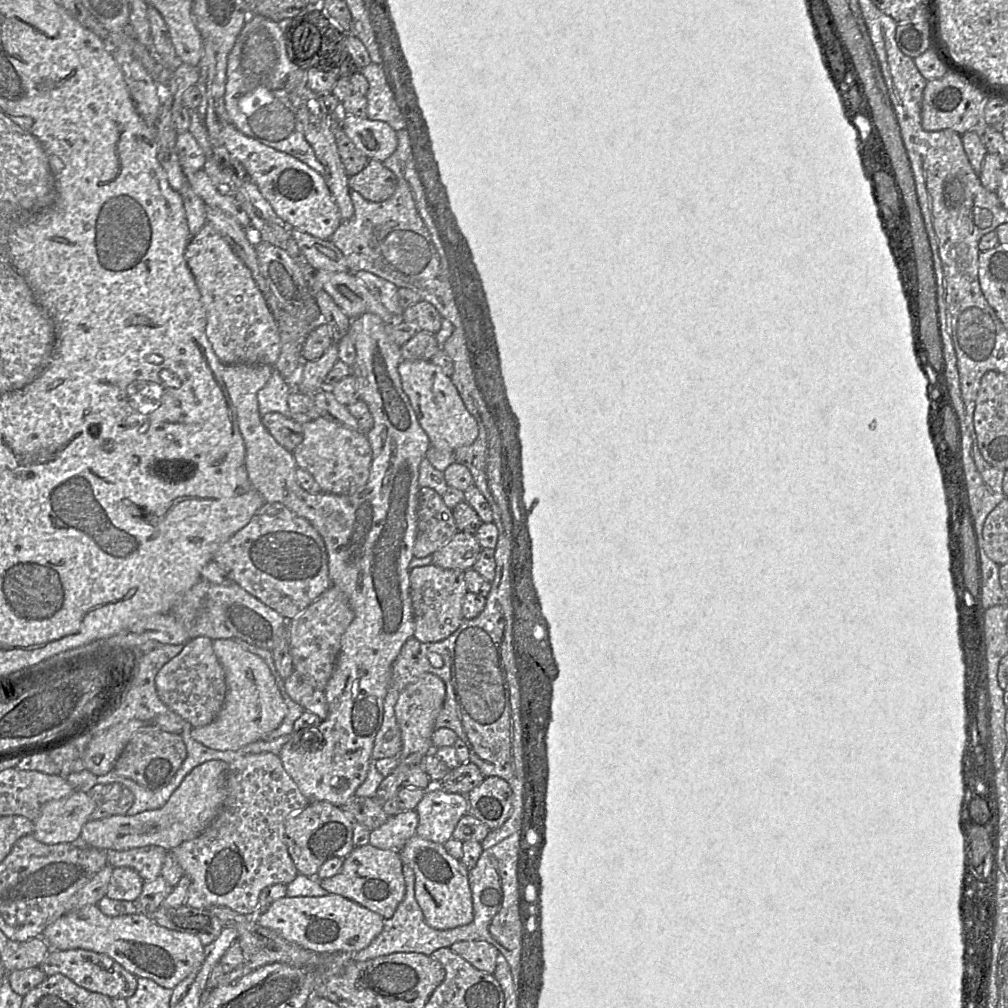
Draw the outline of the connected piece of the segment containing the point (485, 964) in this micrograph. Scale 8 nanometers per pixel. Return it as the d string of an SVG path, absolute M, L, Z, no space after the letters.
M460 941L449 948L477 970L487 974L494 974L498 958L502 956L497 948L485 941Z

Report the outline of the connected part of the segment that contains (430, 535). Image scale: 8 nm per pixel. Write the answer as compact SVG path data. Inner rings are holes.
M429 487L420 488L413 558L432 555L457 532L452 510L445 505L442 496Z

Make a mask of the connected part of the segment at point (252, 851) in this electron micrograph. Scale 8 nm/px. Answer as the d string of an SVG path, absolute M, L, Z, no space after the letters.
M269 752L250 754L228 764L226 789L223 807L213 822L198 837L168 852L175 856L191 880L185 905L196 909L226 906L235 912L254 916L260 892L265 887L288 885L298 875L285 843L284 824L290 815L305 808L308 801L285 771L279 755Z

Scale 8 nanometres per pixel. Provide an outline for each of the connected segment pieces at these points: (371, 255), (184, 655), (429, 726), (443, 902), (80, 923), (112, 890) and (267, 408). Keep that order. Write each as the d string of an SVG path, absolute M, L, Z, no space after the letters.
M405 129L396 131L396 136L396 150L382 162L397 178L395 192L383 202L370 202L350 190L354 214L340 223L329 240L344 255L350 273L367 271L398 288L411 289L432 304L455 328L462 328L448 282L446 259L414 171Z
M206 636L189 639L182 651L168 661L157 673L155 686L160 700L183 720L189 722L192 728L206 726L218 716L226 696L226 680L222 665L214 650L213 640Z
M431 673L420 675L401 692L395 705L395 715L401 731L402 748L399 753L397 767L388 777L383 779L374 798L372 798L378 804L384 805L390 798L395 796L401 788L401 783L408 771L414 766L419 765L421 760L434 750L432 734L436 729L436 718L442 708L445 697L445 683L438 676Z
M417 835L409 839L399 851L403 865L410 867L415 876L414 894L426 924L437 930L464 926L474 918L469 870L460 860L450 856L443 845L424 840Z
M86 905L67 912L48 925L41 937L51 950L85 949L105 954L136 977L148 978L161 987L171 990L197 967L204 952L204 945L193 934L162 927L141 912L110 917L103 914L97 905Z
M114 868L107 887L106 897L134 902L141 894L144 880L132 868Z
M273 367L266 384L257 392L259 412L263 416L270 412L280 413L290 417L287 398L292 387L283 379L278 370Z

